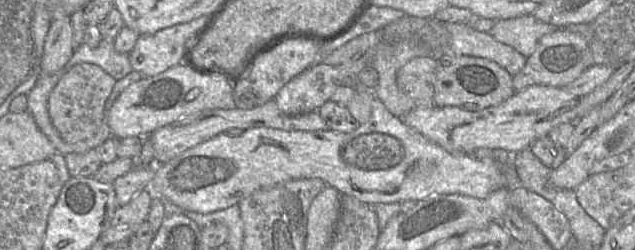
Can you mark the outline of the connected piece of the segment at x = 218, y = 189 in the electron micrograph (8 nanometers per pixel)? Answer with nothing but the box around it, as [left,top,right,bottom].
[150,93,505,213]

